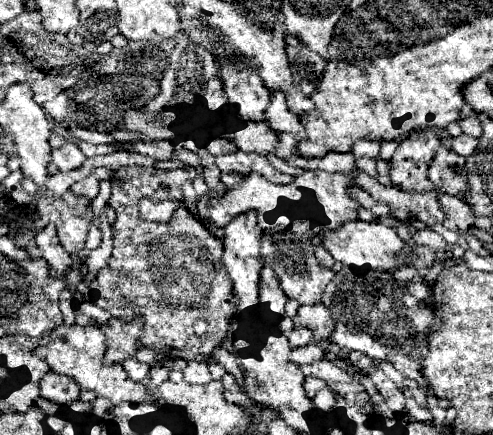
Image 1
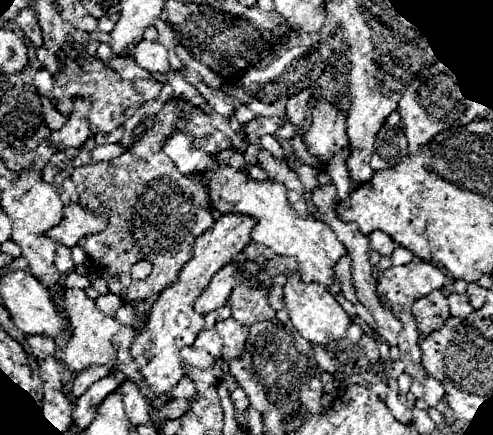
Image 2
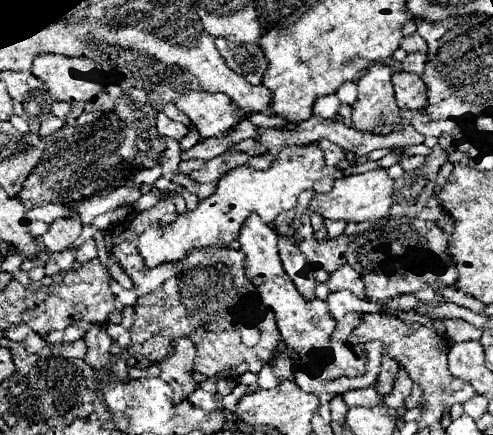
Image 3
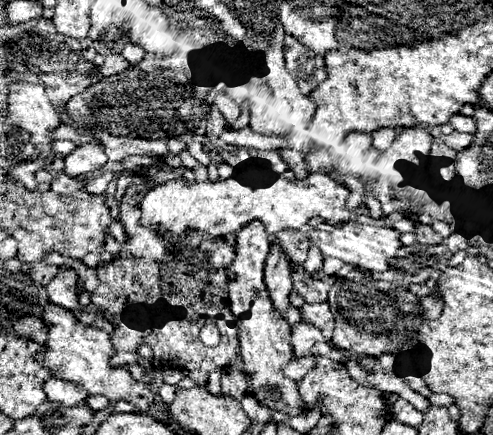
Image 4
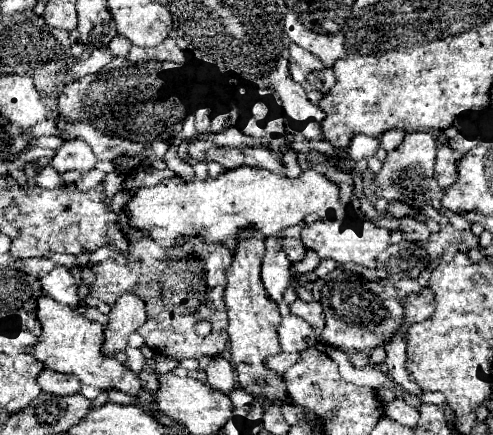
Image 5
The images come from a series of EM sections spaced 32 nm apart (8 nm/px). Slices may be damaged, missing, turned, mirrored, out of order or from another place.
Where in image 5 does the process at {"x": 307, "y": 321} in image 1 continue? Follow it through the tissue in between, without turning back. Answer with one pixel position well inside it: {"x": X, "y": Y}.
{"x": 313, "y": 313}

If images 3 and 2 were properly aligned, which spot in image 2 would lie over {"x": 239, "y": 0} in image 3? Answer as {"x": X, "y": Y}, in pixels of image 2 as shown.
{"x": 440, "y": 118}

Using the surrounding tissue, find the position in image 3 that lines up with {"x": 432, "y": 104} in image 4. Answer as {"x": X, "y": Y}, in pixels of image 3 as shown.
{"x": 376, "y": 38}

